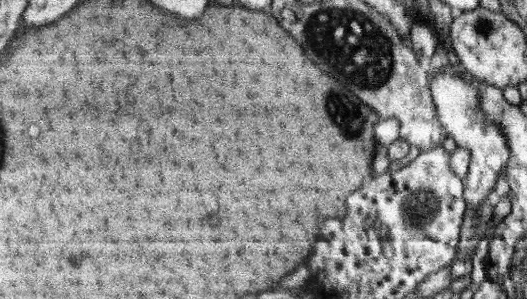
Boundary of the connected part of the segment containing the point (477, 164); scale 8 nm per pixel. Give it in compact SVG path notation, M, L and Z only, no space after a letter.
M451 65L443 67L441 72L429 81L429 89L431 90L431 98L435 104L437 117L443 125L445 133L448 137L452 138L458 149L466 149L466 151L468 151L467 173L466 177L462 179L464 183L463 198L466 202L466 208L470 208L471 210L480 208L482 207L482 203L484 203L486 199L489 199L490 193L492 193L491 189L495 184L498 174L501 171L506 173L508 160L511 159L511 151L508 150L508 139L504 138L503 129L500 129L499 125L487 119L485 113L479 109L479 97L477 97L479 93L477 93L476 86L460 79L453 73Z

